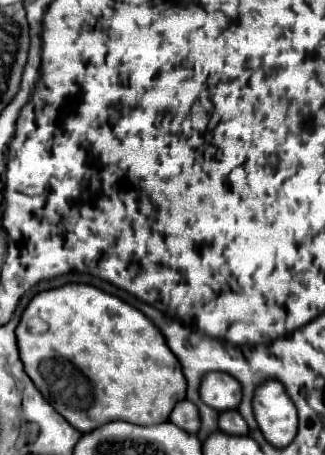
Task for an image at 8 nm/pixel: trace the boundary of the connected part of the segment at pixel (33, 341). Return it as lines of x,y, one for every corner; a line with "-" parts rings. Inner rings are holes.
69,283
57,289
43,291
35,295
25,309
21,323
17,327
17,345
27,375
33,379
43,397
59,411
77,431
89,433
111,421
129,421
135,425
157,425
169,421
173,407
185,399
187,381
181,371
179,359
169,349
163,333
135,307
127,305
115,295
109,295
93,285
-
63,357
63,393
51,393
47,375
61,375
61,369
55,369

